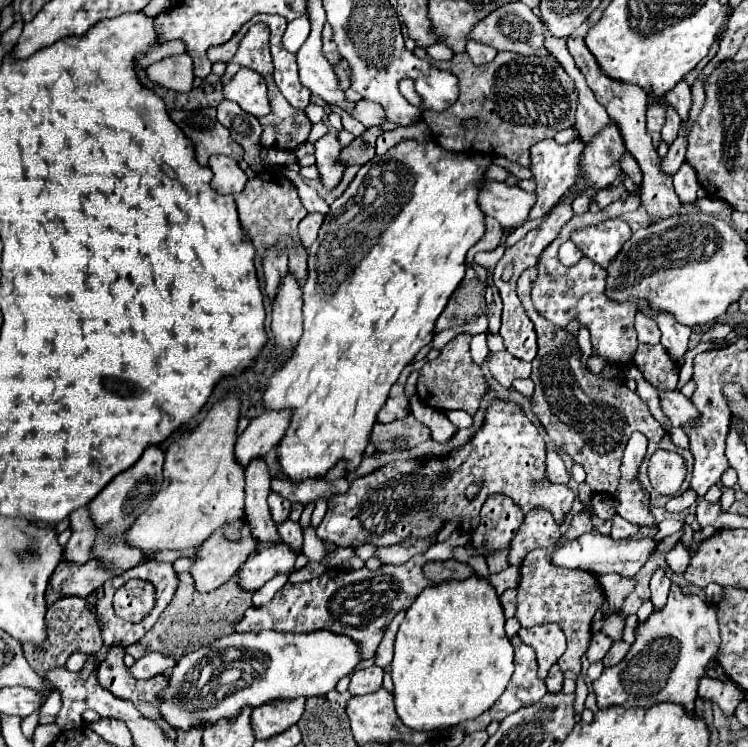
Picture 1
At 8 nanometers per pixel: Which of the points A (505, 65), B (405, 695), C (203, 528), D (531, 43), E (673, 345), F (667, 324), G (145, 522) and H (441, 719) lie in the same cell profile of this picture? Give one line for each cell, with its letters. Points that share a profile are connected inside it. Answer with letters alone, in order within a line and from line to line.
A
B H
C G
D
E F

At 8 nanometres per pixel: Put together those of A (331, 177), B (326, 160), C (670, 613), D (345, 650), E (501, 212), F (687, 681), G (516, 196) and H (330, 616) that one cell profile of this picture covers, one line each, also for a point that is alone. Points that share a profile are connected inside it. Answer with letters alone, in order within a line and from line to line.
A B
C F
D
E G
H

